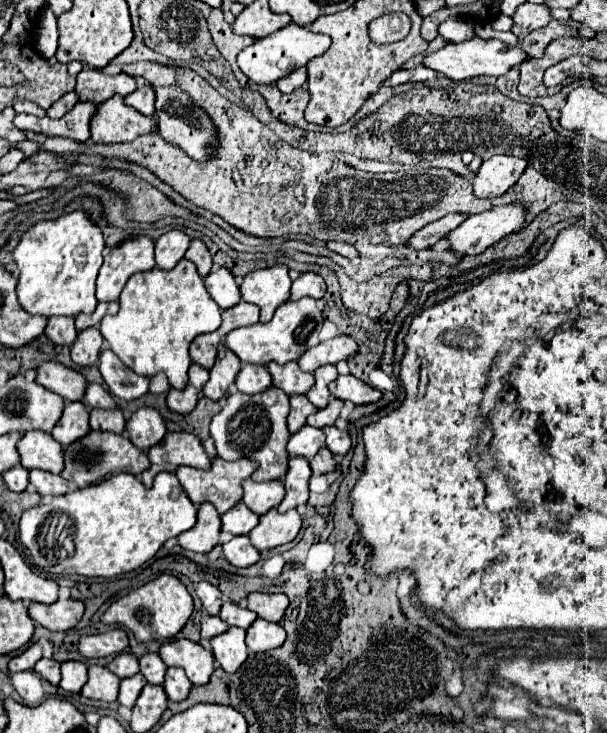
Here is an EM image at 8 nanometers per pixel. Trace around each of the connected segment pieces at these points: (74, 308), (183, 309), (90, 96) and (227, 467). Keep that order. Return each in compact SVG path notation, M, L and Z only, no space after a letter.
M75 210L71 214L57 216L55 220L41 220L33 224L29 230L21 234L19 244L13 250L13 260L17 262L17 270L19 270L17 276L19 304L29 314L41 314L41 316L77 316L79 312L91 314L97 306L95 280L103 264L105 248L107 246L101 228L89 218L85 210Z
M183 258L171 270L151 268L149 272L133 274L121 292L119 304L119 312L115 316L107 314L99 324L107 346L137 374L153 376L165 372L173 388L185 388L191 340L217 330L221 324L221 308L211 300L193 262Z
M83 68L77 74L77 86L75 92L79 94L81 100L85 102L95 102L101 104L107 98L111 98L113 94L121 94L127 96L129 92L133 92L137 88L137 80L129 74L117 74L117 76L107 76L101 70L93 70L93 68Z
M215 456L209 470L197 470L197 468L189 468L189 466L181 466L181 468L177 468L177 478L179 478L185 494L191 498L191 502L195 502L195 504L211 502L219 514L225 514L229 508L233 508L241 500L241 496L243 496L241 482L245 478L249 478L255 468L257 468L255 460L241 458L235 462L227 462L227 460L221 460Z

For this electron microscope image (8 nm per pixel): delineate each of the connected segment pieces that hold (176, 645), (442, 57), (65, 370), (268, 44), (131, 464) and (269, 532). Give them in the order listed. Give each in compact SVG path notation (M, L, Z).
M187 638L163 642L159 656L167 666L183 668L193 684L207 684L213 672L213 652L203 648L199 642L191 642Z
M469 38L465 42L459 44L447 44L445 48L427 54L423 58L423 66L451 78L451 80L467 80L467 78L475 78L475 76L503 76L505 72L511 70L511 66L521 64L527 58L527 54L517 46L517 48L507 48L501 40L483 40L483 38Z
M43 362L37 368L37 378L39 384L43 384L45 388L57 392L59 396L67 398L69 402L73 400L81 400L87 380L81 372L61 364L61 362Z
M289 22L285 28L265 36L263 40L255 40L255 44L245 48L237 56L237 64L239 64L239 68L245 72L245 76L249 80L253 80L257 84L271 84L271 82L277 82L279 78L287 76L291 70L295 70L299 66L305 66L311 58L323 54L329 46L331 46L329 36L315 34L305 26Z
M91 430L85 438L65 446L63 458L65 458L65 468L61 476L79 488L89 486L89 482L99 482L109 474L129 472L129 474L139 476L143 470L149 468L147 454L141 452L141 448L133 446L133 442L127 440L127 436L111 434L111 432L97 432L97 430Z
M271 508L265 516L261 516L261 522L249 532L251 544L265 552L269 548L275 548L279 544L291 542L301 530L301 516L297 510L287 510L285 514L277 512L277 508Z

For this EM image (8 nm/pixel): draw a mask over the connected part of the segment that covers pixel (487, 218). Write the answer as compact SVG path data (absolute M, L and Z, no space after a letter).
M525 204L493 206L485 212L469 216L459 228L455 228L447 240L449 248L459 254L481 254L503 236L519 232L527 220Z

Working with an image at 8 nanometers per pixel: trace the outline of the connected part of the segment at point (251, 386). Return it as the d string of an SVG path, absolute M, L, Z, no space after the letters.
M243 364L237 374L237 390L245 394L259 394L271 386L271 374L261 364Z

